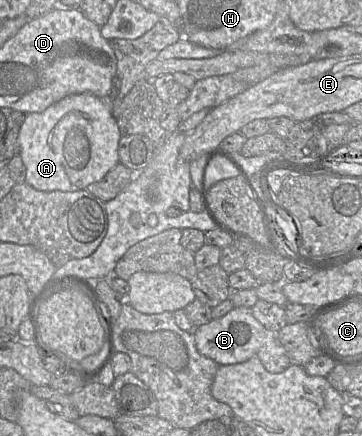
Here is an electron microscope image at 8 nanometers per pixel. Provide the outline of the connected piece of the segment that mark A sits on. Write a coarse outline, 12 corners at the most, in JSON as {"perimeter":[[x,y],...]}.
{"perimeter":[[69,95],[28,113],[25,183],[73,192],[116,164],[102,100]]}

